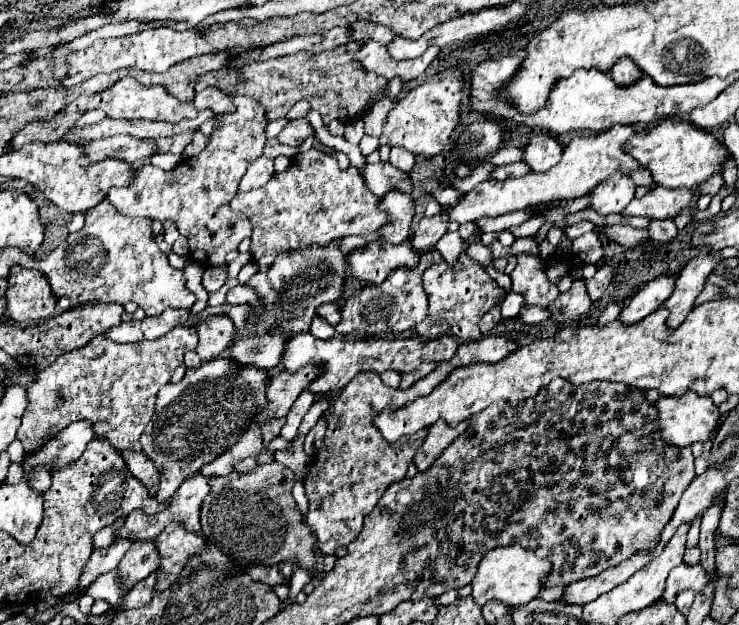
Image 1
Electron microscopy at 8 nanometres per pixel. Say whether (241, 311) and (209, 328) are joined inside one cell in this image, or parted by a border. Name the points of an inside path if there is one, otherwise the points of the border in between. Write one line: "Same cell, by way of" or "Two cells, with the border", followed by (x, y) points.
Two cells, with the border (196, 325), (206, 319), (206, 317), (225, 314), (225, 316), (229, 317), (233, 326), (235, 326), (236, 331)

